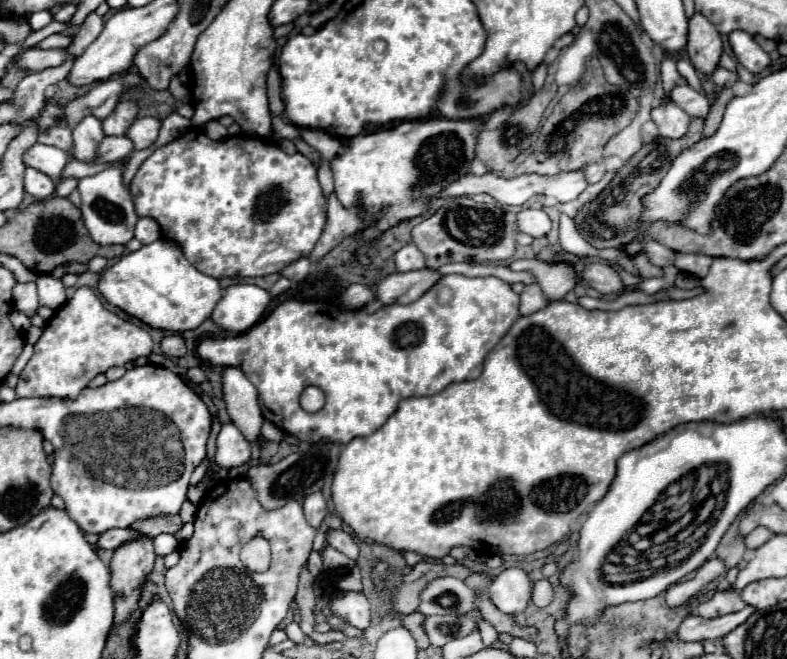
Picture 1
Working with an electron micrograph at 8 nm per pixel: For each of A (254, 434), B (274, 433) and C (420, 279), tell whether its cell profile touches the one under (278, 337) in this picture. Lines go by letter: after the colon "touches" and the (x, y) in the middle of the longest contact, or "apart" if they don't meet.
A: touches (253, 386)
B: touches (275, 425)
C: touches (415, 299)

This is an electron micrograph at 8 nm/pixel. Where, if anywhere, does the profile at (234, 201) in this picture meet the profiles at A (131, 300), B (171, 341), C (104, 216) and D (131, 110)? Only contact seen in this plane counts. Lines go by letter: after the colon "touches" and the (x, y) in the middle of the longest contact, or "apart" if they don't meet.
A: touches (188, 260)
B: apart
C: touches (133, 203)
D: apart

